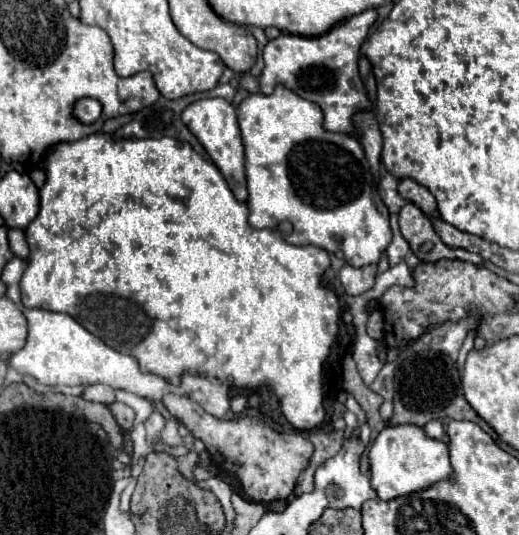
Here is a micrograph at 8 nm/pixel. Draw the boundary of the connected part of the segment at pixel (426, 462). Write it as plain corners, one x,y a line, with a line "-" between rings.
397,424
383,428
369,448
369,466
371,486
381,500
393,500
397,496
423,490
451,476
447,444
429,438
425,430
415,424

